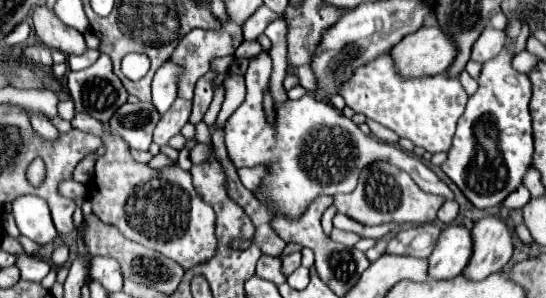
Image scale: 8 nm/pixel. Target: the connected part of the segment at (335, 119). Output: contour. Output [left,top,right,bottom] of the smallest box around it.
[224,51,454,217]

